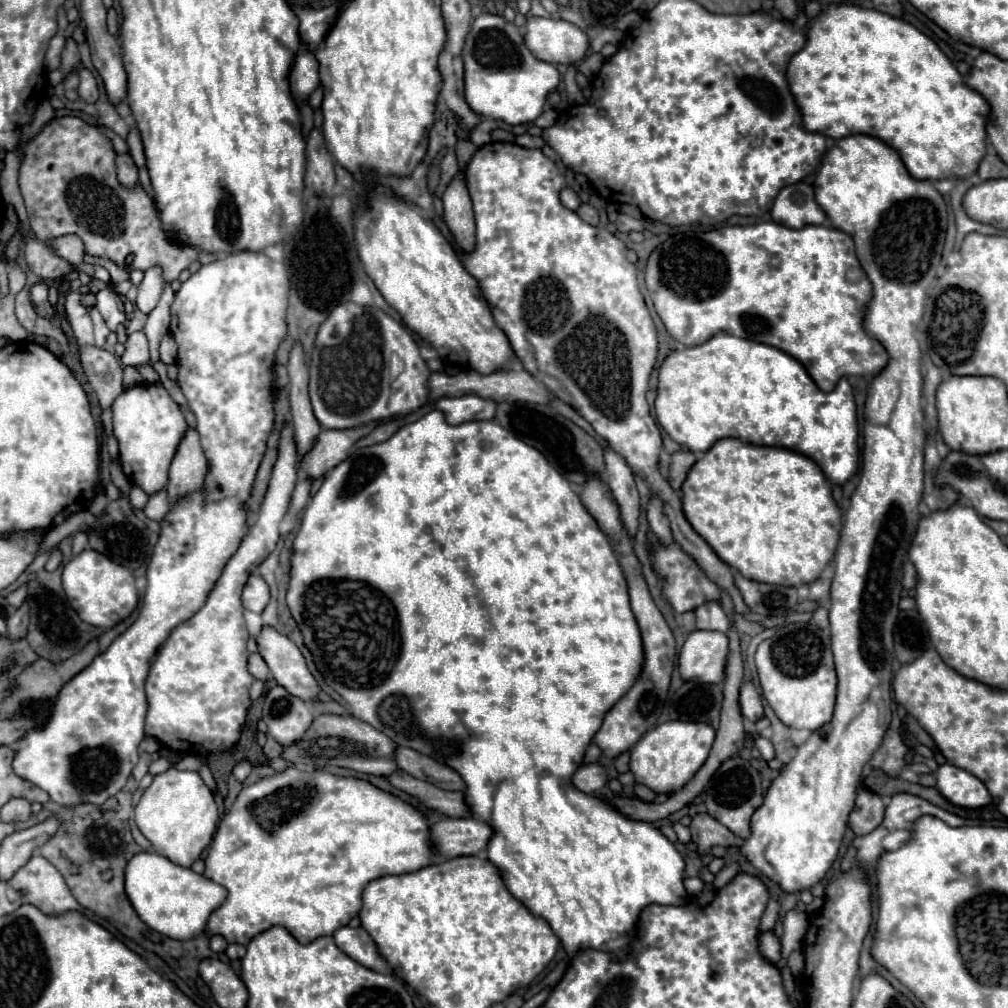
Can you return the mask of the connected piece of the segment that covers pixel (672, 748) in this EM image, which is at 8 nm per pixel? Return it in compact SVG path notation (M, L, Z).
M665 721L643 735L643 739L629 751L629 769L635 781L647 785L655 793L675 793L699 771L713 745L715 731L707 723Z

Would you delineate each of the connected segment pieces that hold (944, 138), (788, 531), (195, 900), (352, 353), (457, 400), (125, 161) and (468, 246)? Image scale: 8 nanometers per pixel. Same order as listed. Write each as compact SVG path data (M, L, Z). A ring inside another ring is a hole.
M831 5L831 7L827 7L817 19L813 19L809 23L807 43L797 55L793 55L793 59L789 63L789 85L791 85L791 91L797 97L797 105L803 113L803 123L805 123L807 131L817 131L817 133L823 133L823 135L833 137L833 139L841 139L841 137L855 135L855 133L865 133L869 137L875 137L875 139L883 141L885 145L893 147L901 155L901 161L905 163L909 175L913 175L915 179L935 181L935 179L951 179L951 177L959 177L959 179L971 177L971 175L977 173L979 161L987 153L985 137L987 137L989 103L985 103L985 99L977 91L963 85L963 79L961 79L959 71L947 59L947 55L937 47L935 41L931 41L927 35L923 35L913 25L905 23L903 19L895 19L895 17L885 15L881 11L863 9L863 7L855 7L855 5Z
M719 439L709 451L703 453L703 457L699 457L695 461L695 465L689 469L683 485L681 485L681 495L683 495L683 511L685 517L689 519L691 527L711 545L711 549L717 553L717 557L727 563L729 567L737 569L741 575L745 575L747 579L759 581L759 583L773 583L773 585L787 585L787 587L799 587L801 583L811 583L815 581L821 571L825 569L825 565L833 559L833 553L837 549L837 539L841 533L841 511L835 505L833 497L831 497L831 485L825 479L825 475L821 473L821 469L817 467L817 463L813 463L809 457L799 455L795 451L789 449L781 449L781 447L759 447L759 445L749 445L743 443L739 439Z
M137 853L125 869L125 891L137 915L155 931L187 941L203 933L209 915L225 901L227 889L191 869L171 863L157 853Z
M355 303L337 305L327 321L319 327L315 349L311 353L311 383L309 397L313 413L325 429L349 429L369 421L385 421L393 415L405 415L417 411L427 401L427 379L429 369L419 357L419 349L409 335L409 331L395 321L391 315L383 313L377 307L361 307ZM393 355L401 359L401 373L391 375Z
M477 395L463 397L443 397L435 403L435 409L445 415L451 425L467 423L467 421L483 421L495 417L495 401L483 399Z
M121 153L121 155L117 155L115 165L117 165L119 181L121 181L125 187L133 187L133 185L137 185L137 181L139 181L137 165L133 163L133 159L131 159L129 153Z
M459 171L445 189L443 207L445 207L445 223L455 235L455 241L459 243L461 249L471 251L475 245L475 219L469 191L465 191L463 171Z

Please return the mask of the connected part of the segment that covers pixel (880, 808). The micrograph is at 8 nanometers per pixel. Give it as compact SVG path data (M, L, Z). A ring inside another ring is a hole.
M857 789L855 807L849 815L849 827L855 835L867 835L871 833L883 819L885 805L879 795L871 793L869 789Z

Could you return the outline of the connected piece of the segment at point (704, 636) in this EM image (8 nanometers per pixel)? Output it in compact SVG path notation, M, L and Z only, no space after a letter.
M693 631L679 655L679 671L685 681L723 683L729 639L721 631Z

